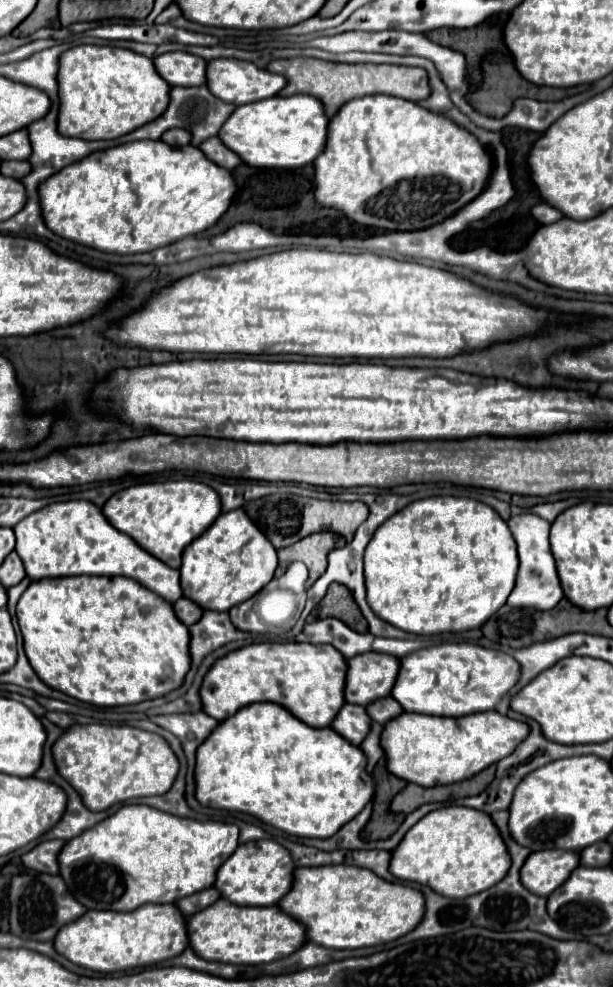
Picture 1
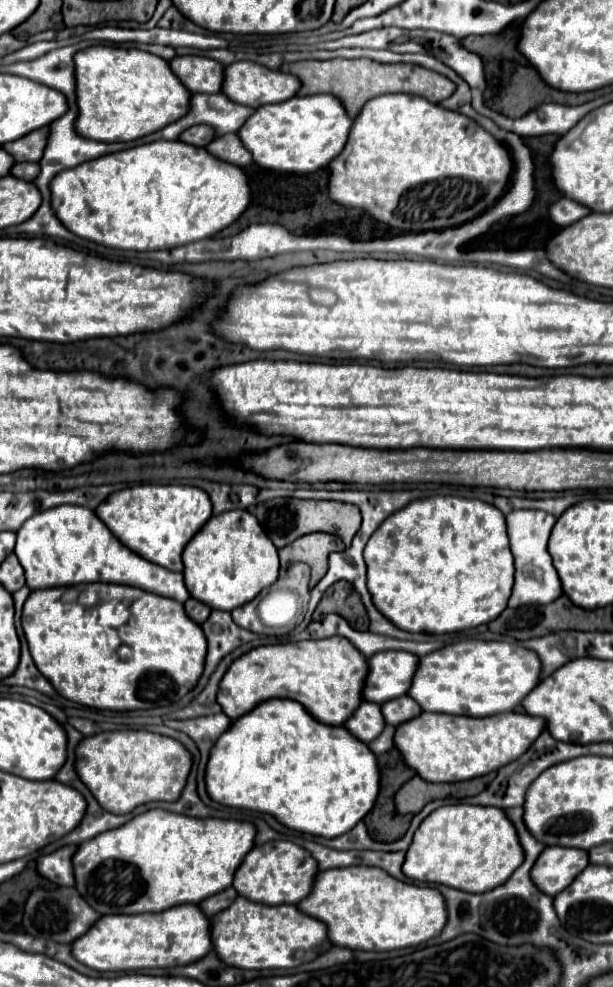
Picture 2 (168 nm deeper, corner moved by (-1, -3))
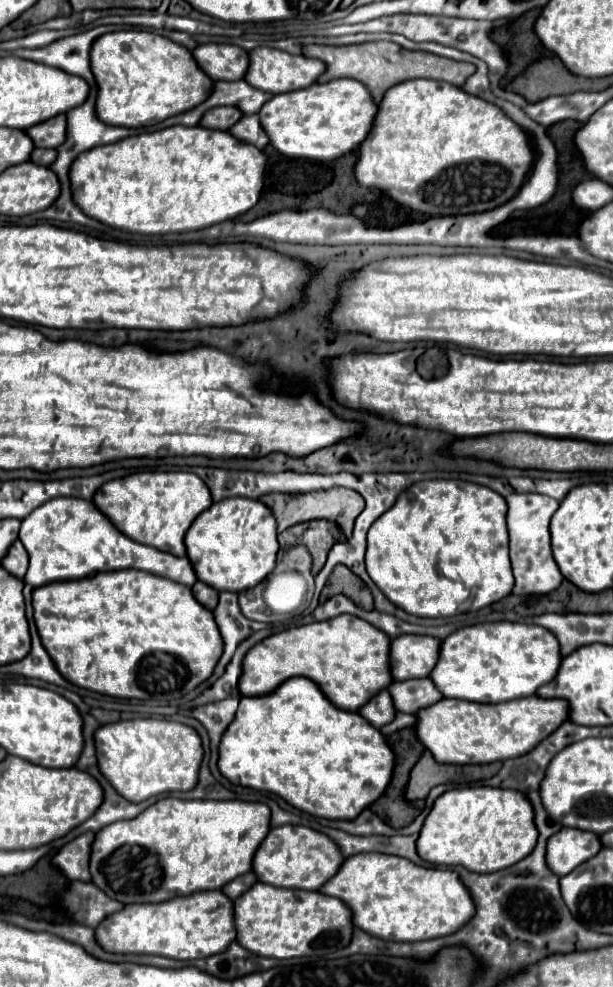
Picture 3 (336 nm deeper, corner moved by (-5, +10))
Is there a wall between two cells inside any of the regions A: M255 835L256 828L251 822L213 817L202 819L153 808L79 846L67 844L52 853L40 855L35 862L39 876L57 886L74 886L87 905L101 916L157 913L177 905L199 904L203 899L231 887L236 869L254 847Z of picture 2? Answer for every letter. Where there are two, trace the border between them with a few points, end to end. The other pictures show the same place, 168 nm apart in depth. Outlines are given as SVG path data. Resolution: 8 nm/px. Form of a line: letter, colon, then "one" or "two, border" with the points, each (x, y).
A: two, border (78, 846), (71, 858), (74, 886)

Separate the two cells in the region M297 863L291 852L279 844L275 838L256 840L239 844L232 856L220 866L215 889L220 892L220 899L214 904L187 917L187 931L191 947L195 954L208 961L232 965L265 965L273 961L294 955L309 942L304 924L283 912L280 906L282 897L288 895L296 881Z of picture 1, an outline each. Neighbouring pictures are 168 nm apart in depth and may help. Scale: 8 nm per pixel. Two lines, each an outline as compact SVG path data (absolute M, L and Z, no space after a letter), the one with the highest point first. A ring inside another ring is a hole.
M275 838L256 840L239 844L232 856L220 866L215 889L222 898L227 898L233 904L241 906L274 906L288 895L296 881L297 863L291 852L279 844Z
M227 898L187 917L187 931L195 954L208 961L232 965L265 965L294 955L309 942L304 924L283 912L280 906L241 906Z

